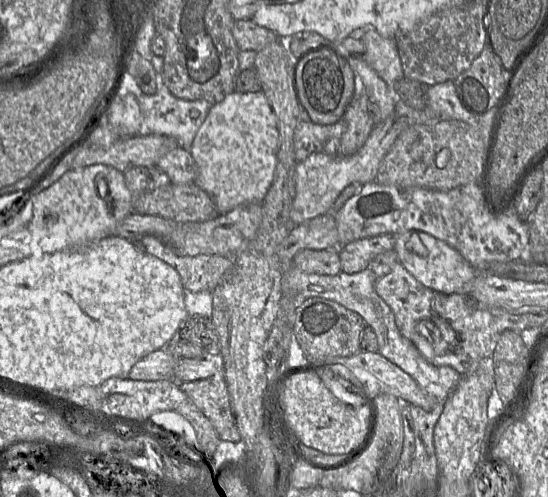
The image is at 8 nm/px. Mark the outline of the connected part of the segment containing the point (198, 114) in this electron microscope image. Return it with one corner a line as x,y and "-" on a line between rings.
166,86
154,94
141,94
137,97
142,115
140,135
158,134
173,137
186,150
189,150
200,126
206,119
211,104
206,100
185,100
174,96

